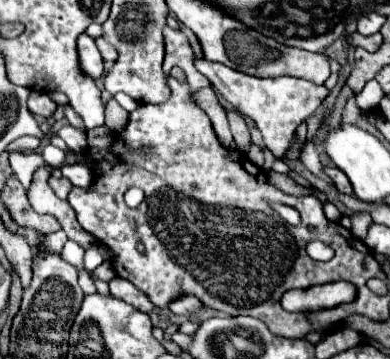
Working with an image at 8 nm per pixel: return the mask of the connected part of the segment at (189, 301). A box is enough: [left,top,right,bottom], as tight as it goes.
[169,294,203,316]

